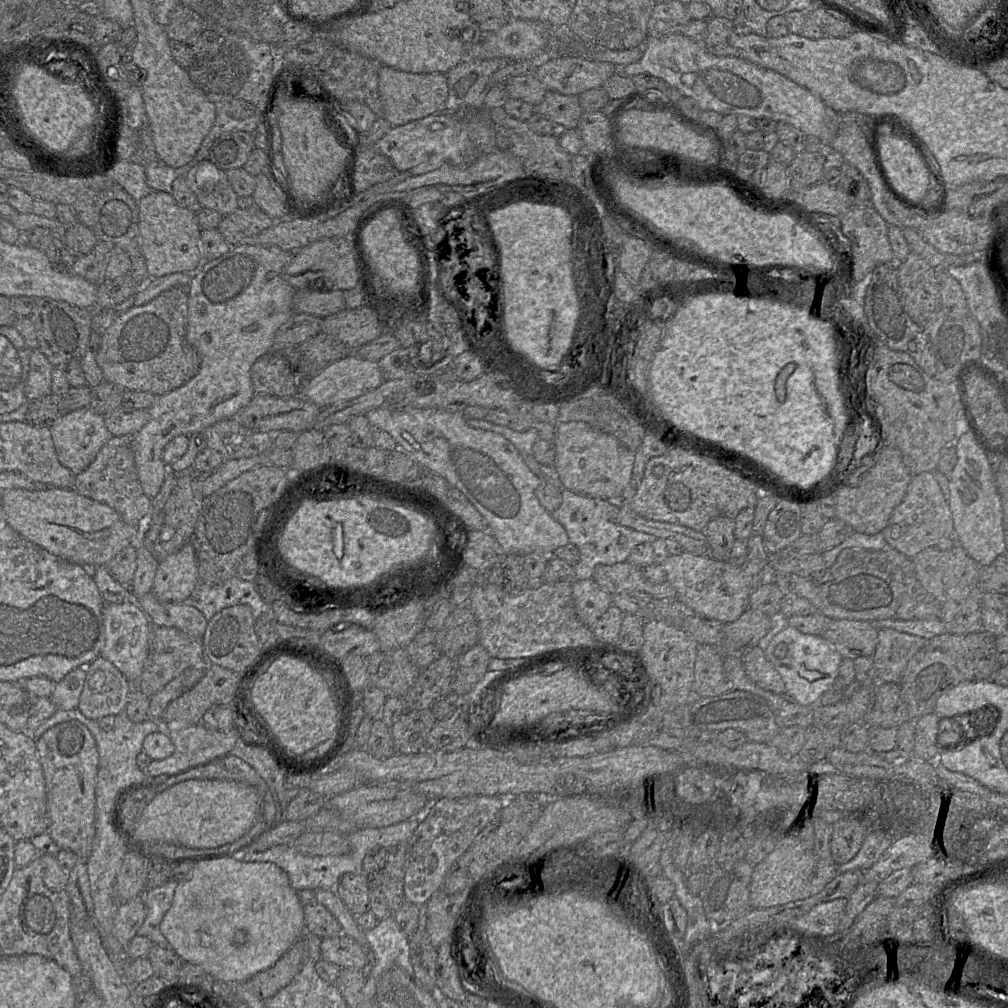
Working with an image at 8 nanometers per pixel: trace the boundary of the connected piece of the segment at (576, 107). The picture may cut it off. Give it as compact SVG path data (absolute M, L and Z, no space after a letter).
M547 91L542 103L535 106L535 112L547 117L554 125L566 128L577 128L584 113L578 96L562 95L553 91Z

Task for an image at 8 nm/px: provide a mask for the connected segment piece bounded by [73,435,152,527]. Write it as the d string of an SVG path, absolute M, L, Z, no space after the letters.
M130 435L113 436L93 462L75 476L73 489L82 496L108 505L128 525L143 527L150 516L152 499L144 494L139 482Z

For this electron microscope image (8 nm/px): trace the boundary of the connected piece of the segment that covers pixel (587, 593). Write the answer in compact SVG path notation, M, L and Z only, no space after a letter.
M593 579L575 580L571 585L576 614L584 625L592 629L612 605L612 596Z

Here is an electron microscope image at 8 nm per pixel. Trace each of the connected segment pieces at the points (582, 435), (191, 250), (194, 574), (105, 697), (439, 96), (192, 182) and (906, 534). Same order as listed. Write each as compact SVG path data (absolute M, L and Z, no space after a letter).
M583 421L557 423L554 443L554 467L566 489L592 498L619 501L623 490L631 482L635 451L630 451L614 436Z
M152 191L138 202L139 242L149 278L196 272L203 263L201 228L192 211L179 206L171 193Z
M191 541L158 563L152 593L162 602L187 602L200 583Z
M99 656L86 667L78 709L89 719L100 720L126 709L131 682L110 661Z
M386 65L379 70L379 93L384 118L392 126L401 126L436 114L448 98L447 77L444 73L407 73Z
M204 160L195 165L186 174L187 184L196 195L200 205L204 209L212 209L223 216L228 216L238 209L238 196L233 190L226 171L216 167L210 160Z
M933 472L913 475L905 497L881 532L893 549L910 559L922 550L935 546L940 540L954 537L952 513Z

